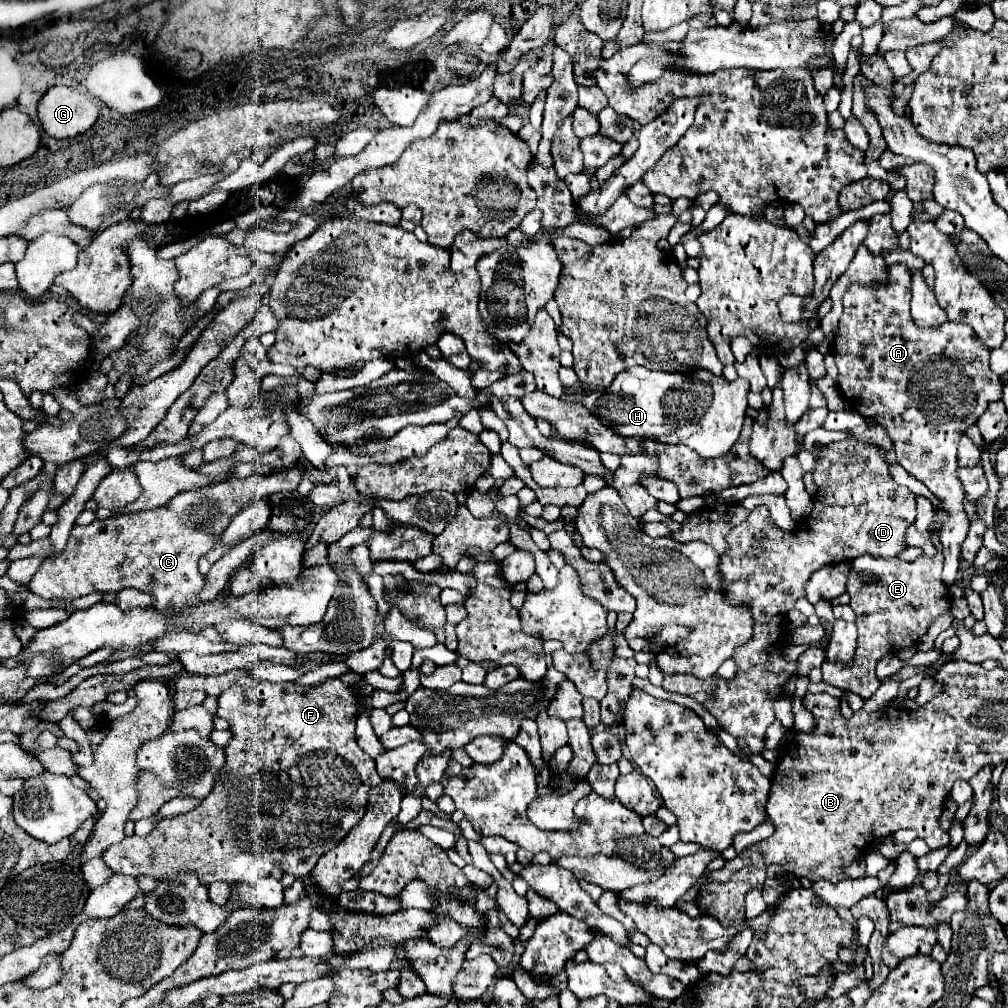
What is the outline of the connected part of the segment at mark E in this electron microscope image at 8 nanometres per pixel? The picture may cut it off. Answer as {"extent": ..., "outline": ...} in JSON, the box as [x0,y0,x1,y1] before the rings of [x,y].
{"extent":[822,553,950,699],"outline":[[[942,553],[936,557],[920,557],[914,565],[902,559],[894,561],[874,561],[874,557],[856,557],[852,561],[846,591],[850,595],[850,607],[856,613],[858,625],[858,649],[850,669],[844,669],[840,663],[824,661],[822,673],[824,681],[858,693],[862,699],[878,689],[878,679],[874,679],[874,667],[878,659],[890,651],[900,651],[902,647],[914,645],[930,627],[930,623],[950,607],[948,587],[942,583]]]}

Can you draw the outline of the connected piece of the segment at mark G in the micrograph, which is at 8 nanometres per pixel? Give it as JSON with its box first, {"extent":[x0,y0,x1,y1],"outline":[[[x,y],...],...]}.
{"extent":[38,87,98,139],"outline":[[[50,87],[38,103],[38,119],[44,131],[56,139],[68,139],[88,131],[98,117],[98,101],[72,87]]]}

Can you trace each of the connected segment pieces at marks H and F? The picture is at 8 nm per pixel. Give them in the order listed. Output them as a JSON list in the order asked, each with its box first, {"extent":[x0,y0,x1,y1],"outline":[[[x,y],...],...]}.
[{"extent":[582,367,750,459],"outline":[[[632,367],[622,371],[608,389],[586,393],[582,403],[618,435],[650,437],[672,445],[682,443],[700,457],[710,459],[728,453],[738,439],[748,409],[748,393],[750,385],[746,381],[726,381],[708,369],[660,373],[646,367]]]},{"extent":[102,675,384,885],"outline":[[[244,675],[238,681],[234,681],[234,685],[230,685],[220,697],[218,697],[218,717],[226,719],[230,723],[230,731],[232,731],[232,739],[228,743],[228,747],[224,749],[226,755],[226,763],[220,769],[214,789],[212,793],[190,813],[184,815],[176,815],[172,819],[160,819],[160,823],[156,825],[156,829],[146,835],[146,837],[124,837],[120,843],[110,845],[104,853],[102,859],[104,863],[114,871],[114,873],[122,873],[122,875],[150,875],[154,879],[166,879],[166,881],[174,881],[178,875],[182,873],[196,873],[198,879],[202,881],[202,885],[210,885],[214,881],[224,881],[224,883],[248,883],[254,885],[258,879],[268,877],[272,873],[272,867],[280,867],[284,873],[290,873],[294,877],[306,877],[306,873],[310,873],[314,869],[314,865],[318,863],[318,857],[322,857],[326,851],[334,849],[334,845],[338,841],[342,841],[342,837],[346,837],[346,833],[350,833],[350,829],[360,821],[362,813],[366,813],[366,797],[370,797],[370,789],[374,785],[380,785],[384,781],[384,777],[380,777],[380,773],[376,771],[374,759],[364,753],[358,743],[356,743],[356,717],[358,717],[358,709],[354,705],[348,705],[346,699],[352,697],[358,705],[360,705],[360,695],[356,687],[348,687],[340,681],[340,677],[336,679],[328,679],[326,683],[318,685],[318,687],[304,687],[298,683],[270,683],[270,681],[262,681],[258,677],[252,675]]]}]

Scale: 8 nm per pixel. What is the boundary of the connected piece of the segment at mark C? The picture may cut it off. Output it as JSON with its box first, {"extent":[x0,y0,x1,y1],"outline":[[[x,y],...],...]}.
{"extent":[28,507,220,613],"outline":[[[168,507],[132,513],[132,515],[120,515],[110,517],[104,521],[94,521],[86,527],[72,527],[66,553],[62,557],[50,557],[42,563],[42,569],[32,577],[28,589],[44,599],[78,599],[84,595],[90,595],[94,591],[98,593],[118,593],[122,589],[138,589],[144,593],[150,593],[154,597],[154,609],[168,613],[168,611],[184,611],[192,605],[202,603],[198,599],[198,593],[204,587],[204,577],[198,573],[198,559],[206,555],[220,537],[202,533],[198,529],[188,529]]]}

